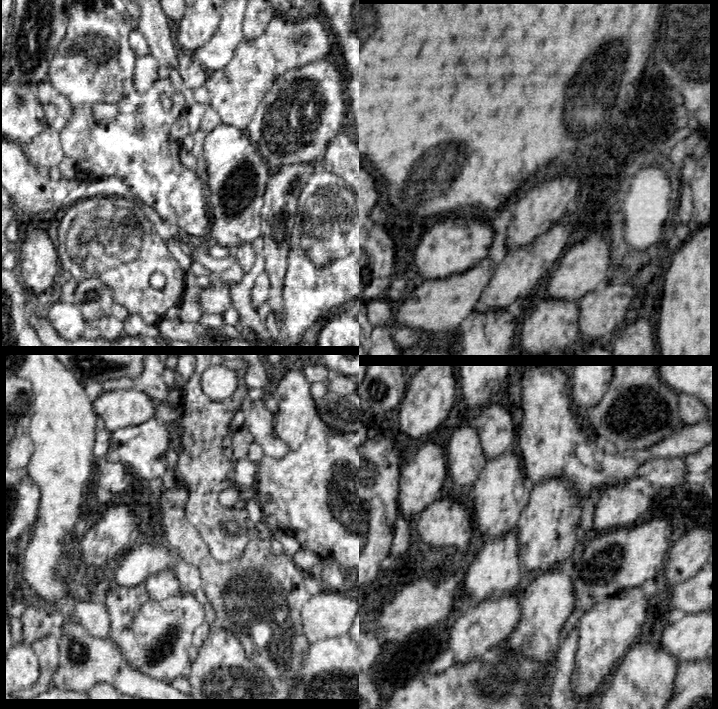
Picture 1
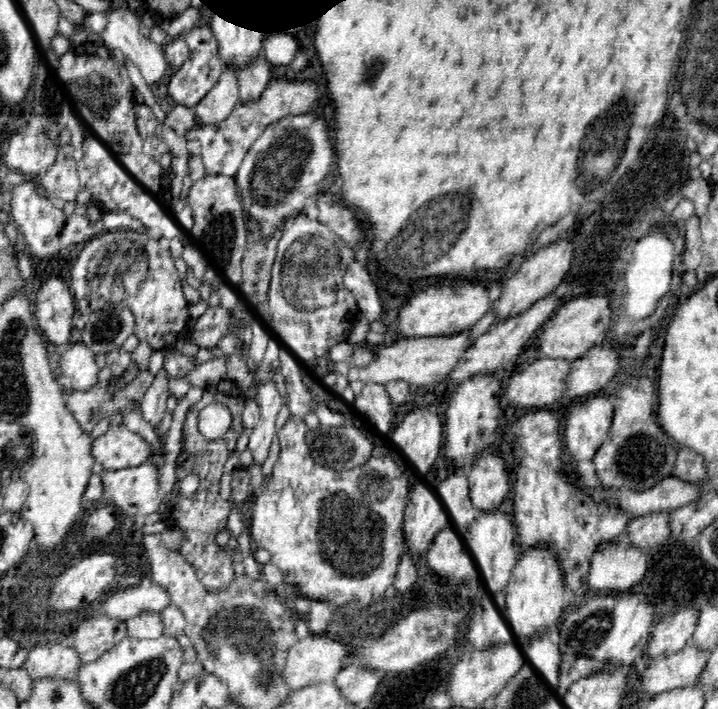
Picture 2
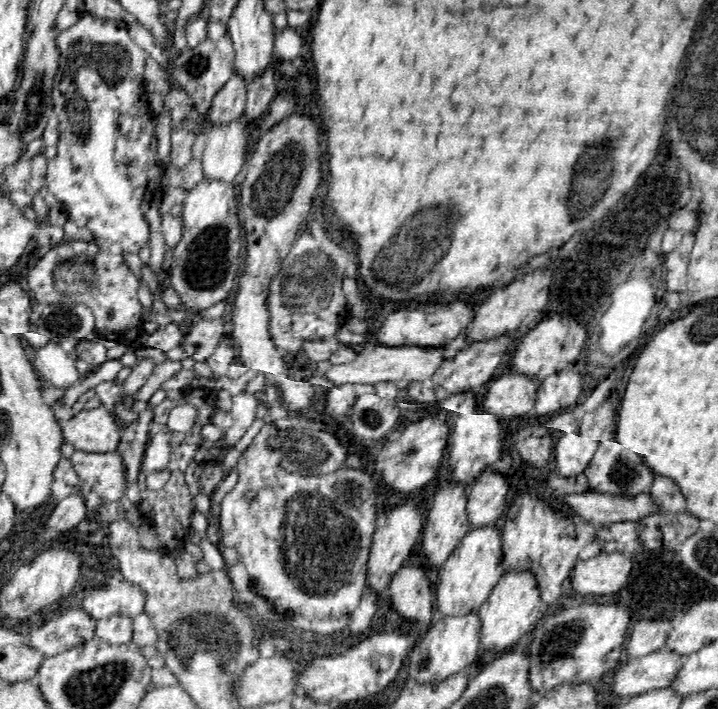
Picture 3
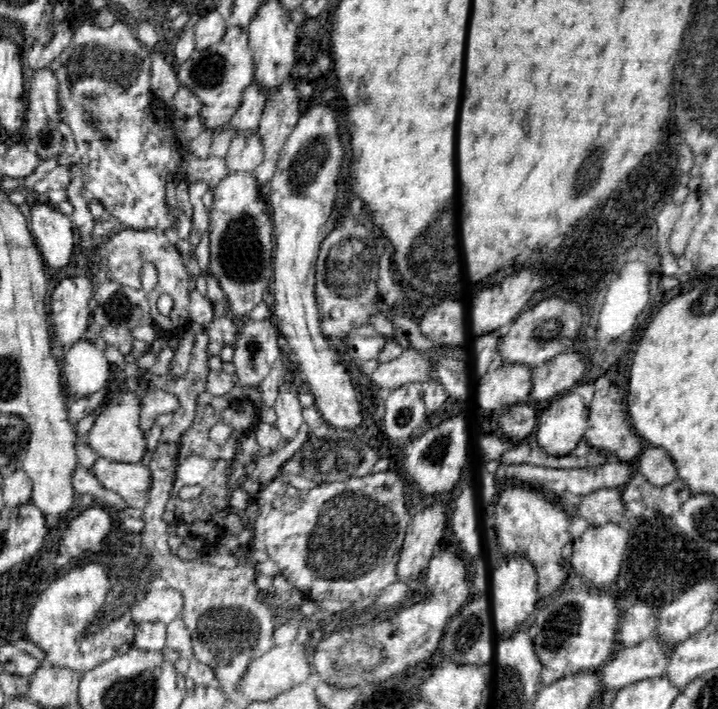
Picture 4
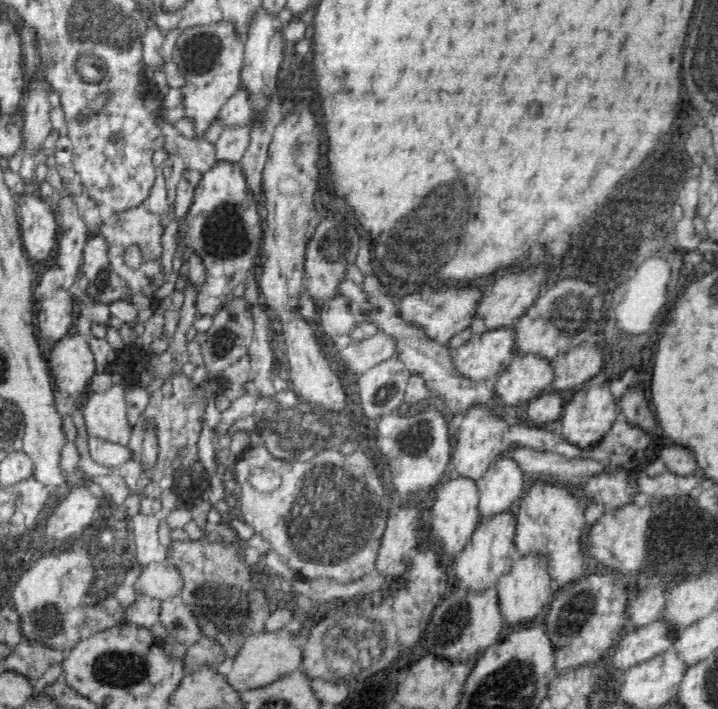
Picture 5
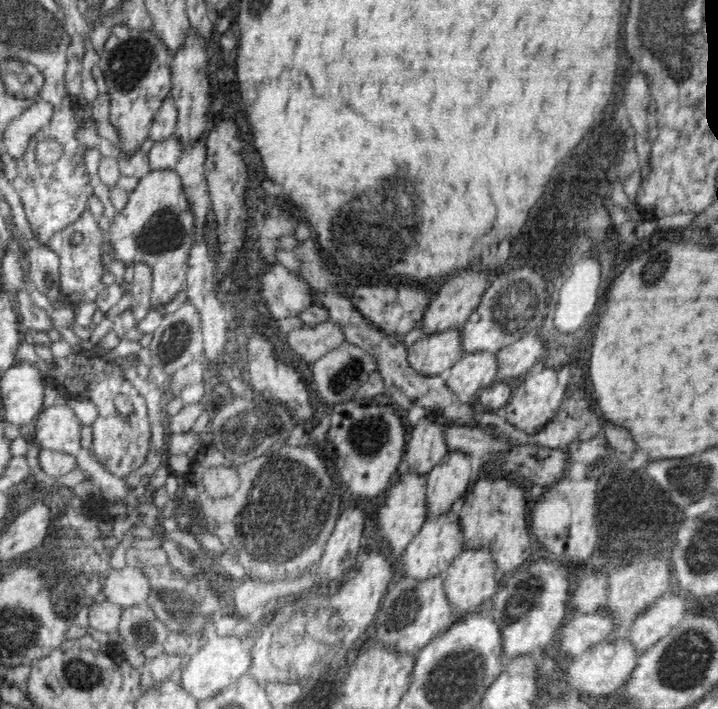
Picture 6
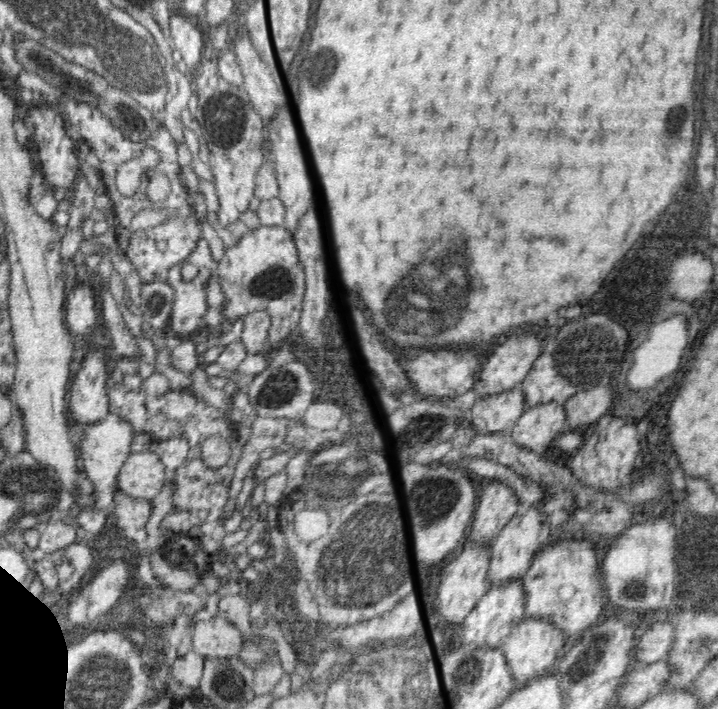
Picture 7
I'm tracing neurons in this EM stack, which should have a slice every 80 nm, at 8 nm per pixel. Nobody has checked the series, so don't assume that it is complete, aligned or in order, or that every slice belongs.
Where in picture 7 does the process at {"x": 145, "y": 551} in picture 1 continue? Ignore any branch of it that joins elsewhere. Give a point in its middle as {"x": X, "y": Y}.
{"x": 216, "y": 639}

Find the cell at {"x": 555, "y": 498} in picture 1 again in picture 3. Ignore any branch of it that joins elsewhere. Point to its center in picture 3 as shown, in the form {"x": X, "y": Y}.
{"x": 507, "y": 618}

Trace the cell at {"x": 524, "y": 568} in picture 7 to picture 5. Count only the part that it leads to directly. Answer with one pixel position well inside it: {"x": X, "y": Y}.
{"x": 499, "y": 491}

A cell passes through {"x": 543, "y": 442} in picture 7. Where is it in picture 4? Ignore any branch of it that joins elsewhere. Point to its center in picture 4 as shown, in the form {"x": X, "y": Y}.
{"x": 504, "y": 387}

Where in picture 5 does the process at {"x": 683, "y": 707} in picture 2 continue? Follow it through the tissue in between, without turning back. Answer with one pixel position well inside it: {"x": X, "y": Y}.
{"x": 654, "y": 684}

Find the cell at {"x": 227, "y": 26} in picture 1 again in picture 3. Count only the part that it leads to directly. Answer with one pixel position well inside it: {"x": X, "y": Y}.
{"x": 230, "y": 101}

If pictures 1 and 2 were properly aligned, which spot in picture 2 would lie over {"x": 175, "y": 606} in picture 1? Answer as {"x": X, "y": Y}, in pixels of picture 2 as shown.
{"x": 157, "y": 644}

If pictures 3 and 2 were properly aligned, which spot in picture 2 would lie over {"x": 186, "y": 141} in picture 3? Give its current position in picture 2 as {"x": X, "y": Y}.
{"x": 181, "y": 147}

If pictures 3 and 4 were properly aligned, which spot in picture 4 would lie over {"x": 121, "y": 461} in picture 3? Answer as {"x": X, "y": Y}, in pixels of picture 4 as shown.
{"x": 153, "y": 472}

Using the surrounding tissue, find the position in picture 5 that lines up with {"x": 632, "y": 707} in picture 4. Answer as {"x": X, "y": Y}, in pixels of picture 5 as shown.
{"x": 649, "y": 681}

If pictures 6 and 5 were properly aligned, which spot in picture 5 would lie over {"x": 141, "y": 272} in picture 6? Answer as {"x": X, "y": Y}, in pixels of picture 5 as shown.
{"x": 195, "y": 269}

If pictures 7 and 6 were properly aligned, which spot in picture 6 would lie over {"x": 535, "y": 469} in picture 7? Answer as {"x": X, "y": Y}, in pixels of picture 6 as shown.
{"x": 461, "y": 421}

